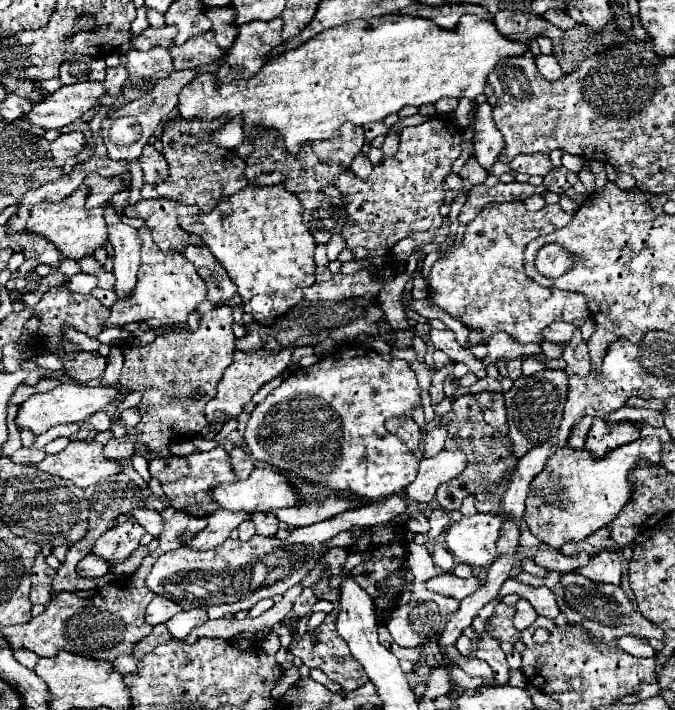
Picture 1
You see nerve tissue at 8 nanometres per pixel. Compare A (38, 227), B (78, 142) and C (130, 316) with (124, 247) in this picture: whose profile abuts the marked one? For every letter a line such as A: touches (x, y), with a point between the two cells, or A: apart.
A: touches (106, 224)
B: apart
C: touches (138, 268)

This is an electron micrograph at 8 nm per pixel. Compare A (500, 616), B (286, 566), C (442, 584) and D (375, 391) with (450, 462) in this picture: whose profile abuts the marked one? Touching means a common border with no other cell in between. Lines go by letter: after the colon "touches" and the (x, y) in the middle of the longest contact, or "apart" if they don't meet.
A: apart
B: touches (407, 498)
C: apart
D: touches (415, 477)

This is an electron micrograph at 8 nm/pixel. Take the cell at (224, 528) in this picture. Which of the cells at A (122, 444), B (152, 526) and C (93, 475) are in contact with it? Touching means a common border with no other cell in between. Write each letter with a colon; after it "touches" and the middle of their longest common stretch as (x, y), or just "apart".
A: apart
B: apart
C: apart

